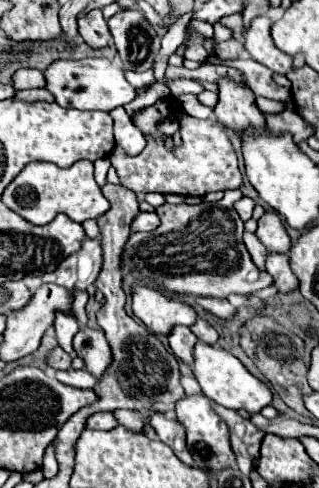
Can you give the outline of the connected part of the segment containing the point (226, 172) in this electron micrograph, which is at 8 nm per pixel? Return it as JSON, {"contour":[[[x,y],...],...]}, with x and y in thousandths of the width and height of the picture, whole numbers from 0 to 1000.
{"contour":[[[574,236],[567,285],[574,297],[542,305],[517,305],[517,297],[461,285],[461,301],[423,322],[404,322],[386,314],[379,301],[361,301],[342,326],[348,338],[367,346],[379,379],[423,395],[486,391],[486,395],[555,395],[555,400],[611,400],[611,404],[636,404],[661,391],[755,383],[743,318],[699,260],[674,244],[611,244]]]}

